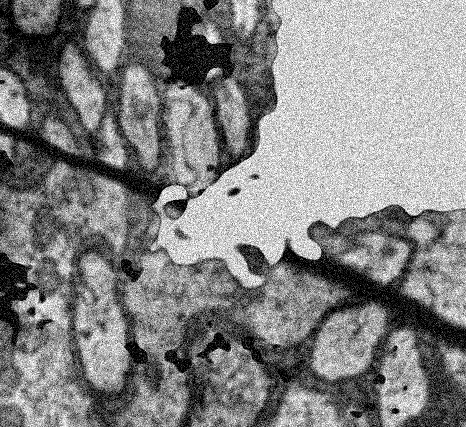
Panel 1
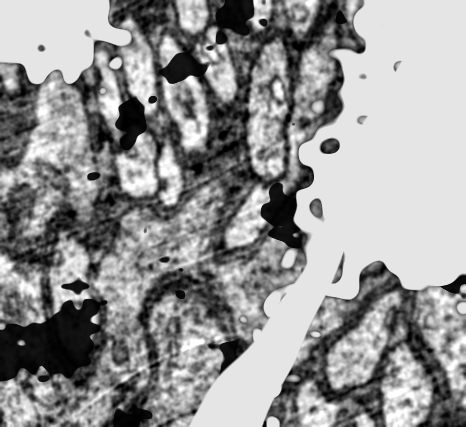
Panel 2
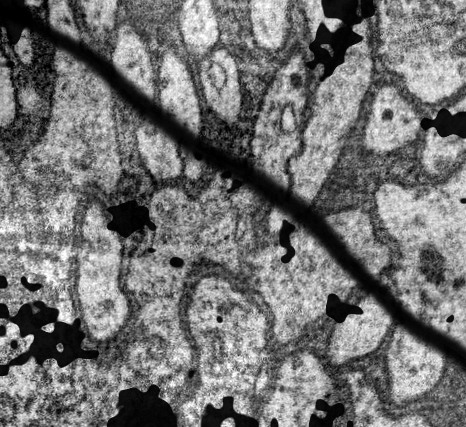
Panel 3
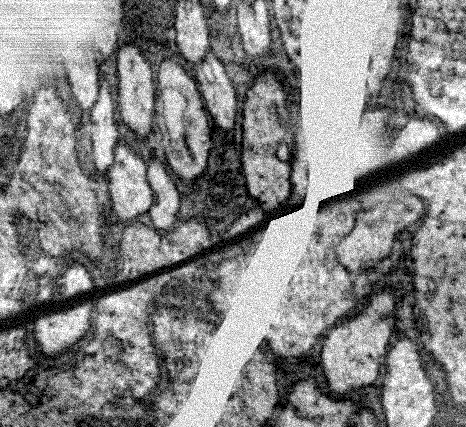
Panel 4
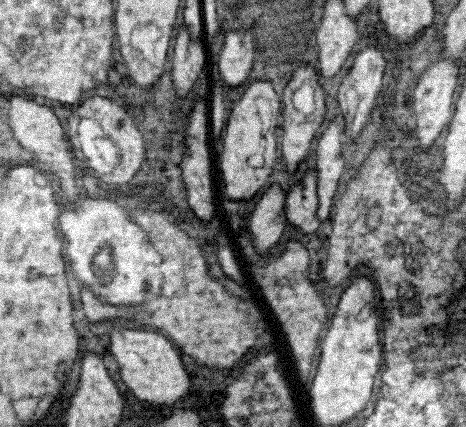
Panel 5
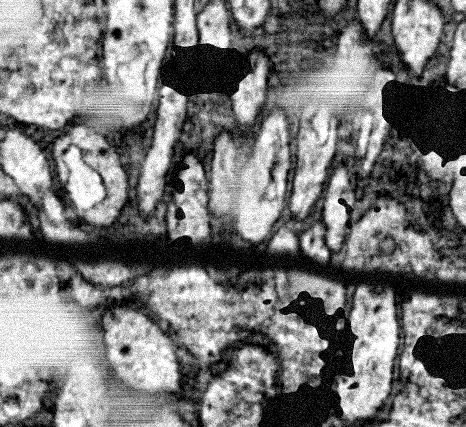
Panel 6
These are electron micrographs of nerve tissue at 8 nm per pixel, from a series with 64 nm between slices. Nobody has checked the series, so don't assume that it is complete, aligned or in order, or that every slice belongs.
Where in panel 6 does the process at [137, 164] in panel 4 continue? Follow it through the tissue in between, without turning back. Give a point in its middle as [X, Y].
[312, 243]

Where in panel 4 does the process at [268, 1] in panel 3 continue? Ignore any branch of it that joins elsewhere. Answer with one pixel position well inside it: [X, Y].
[253, 22]

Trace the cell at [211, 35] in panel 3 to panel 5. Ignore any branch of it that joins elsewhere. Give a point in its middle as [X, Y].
[236, 62]

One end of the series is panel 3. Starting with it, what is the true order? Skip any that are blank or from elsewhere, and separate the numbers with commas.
3, 2, 4, 1, 5, 6

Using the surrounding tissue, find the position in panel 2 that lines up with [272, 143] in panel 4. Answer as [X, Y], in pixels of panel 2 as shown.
[270, 125]

